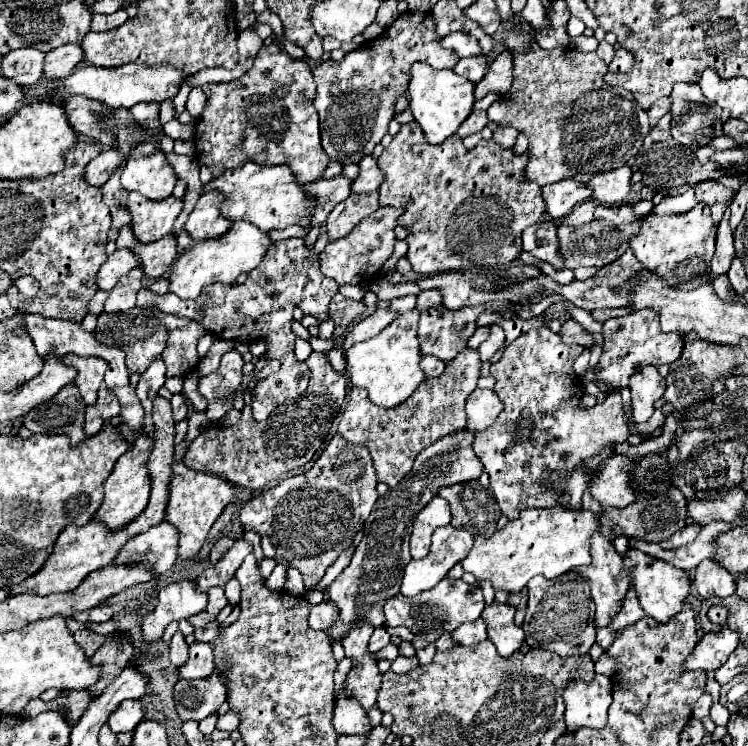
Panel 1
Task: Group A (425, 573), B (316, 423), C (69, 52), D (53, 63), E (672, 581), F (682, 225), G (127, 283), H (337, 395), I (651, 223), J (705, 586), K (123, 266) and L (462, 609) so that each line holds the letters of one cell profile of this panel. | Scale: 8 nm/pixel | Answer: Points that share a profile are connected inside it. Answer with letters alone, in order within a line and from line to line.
A
B H
C D
E
F I
G
J
K
L

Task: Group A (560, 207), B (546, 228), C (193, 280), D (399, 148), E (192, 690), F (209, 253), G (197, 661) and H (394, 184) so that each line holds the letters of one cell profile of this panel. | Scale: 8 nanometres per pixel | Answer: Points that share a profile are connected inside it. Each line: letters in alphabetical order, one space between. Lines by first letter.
A
B
C F
D H
E
G

